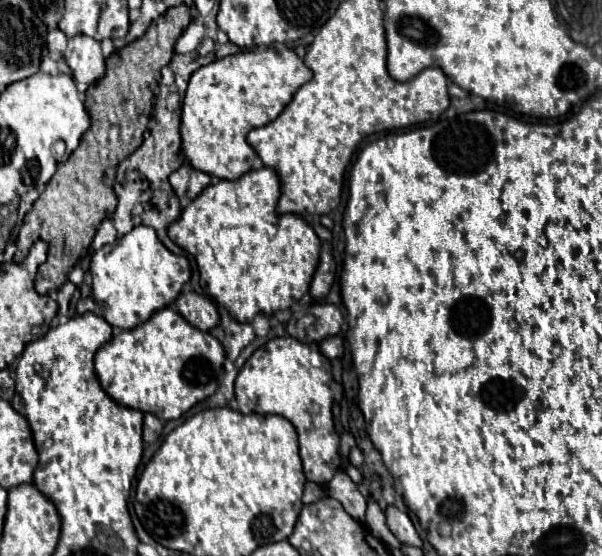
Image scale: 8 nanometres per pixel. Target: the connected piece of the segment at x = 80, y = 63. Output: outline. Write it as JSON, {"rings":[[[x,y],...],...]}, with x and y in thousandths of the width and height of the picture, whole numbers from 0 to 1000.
{"rings":[[[128,61],[115,68],[108,112],[121,126],[125,147],[151,151],[174,137],[174,104],[168,97],[168,79],[148,65]]]}

